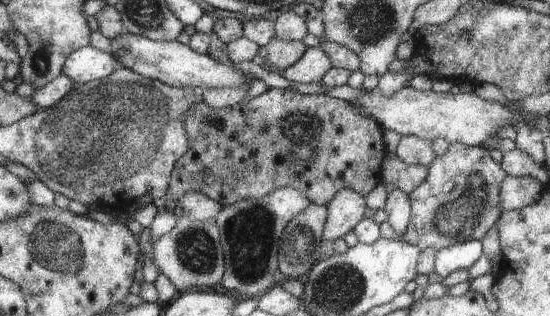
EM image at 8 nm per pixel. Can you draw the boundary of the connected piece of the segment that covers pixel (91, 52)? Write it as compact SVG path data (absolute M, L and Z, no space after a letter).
M89 45L79 48L77 52L70 56L64 68L64 73L69 78L73 78L76 83L85 84L92 80L105 78L121 67L123 67L123 64L113 54Z

